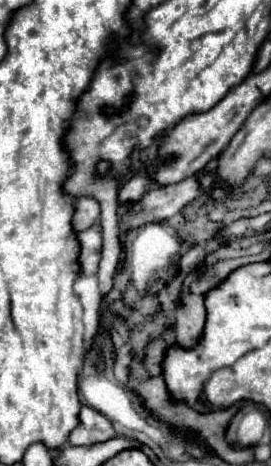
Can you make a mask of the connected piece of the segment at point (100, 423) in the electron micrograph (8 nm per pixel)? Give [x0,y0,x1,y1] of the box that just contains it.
[68,406,117,446]

